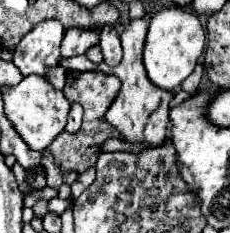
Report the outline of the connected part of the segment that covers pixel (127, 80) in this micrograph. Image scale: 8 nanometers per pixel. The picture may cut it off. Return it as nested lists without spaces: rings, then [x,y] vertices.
[[[148,17],[134,19],[128,25],[128,29],[120,35],[124,57],[122,57],[120,65],[116,65],[116,67],[107,67],[104,62],[99,65],[90,63],[86,55],[68,57],[68,59],[60,57],[60,67],[64,67],[66,71],[72,71],[72,69],[74,71],[96,70],[116,75],[122,81],[122,89],[118,93],[118,97],[114,99],[114,103],[110,105],[110,109],[106,113],[106,121],[124,137],[126,143],[146,143],[150,147],[158,147],[166,141],[166,131],[168,131],[168,125],[170,125],[168,103],[172,99],[172,93],[162,91],[160,87],[154,87],[154,83],[150,83],[150,79],[146,75],[146,69],[142,65],[142,49],[144,49],[146,31],[148,31]]]

